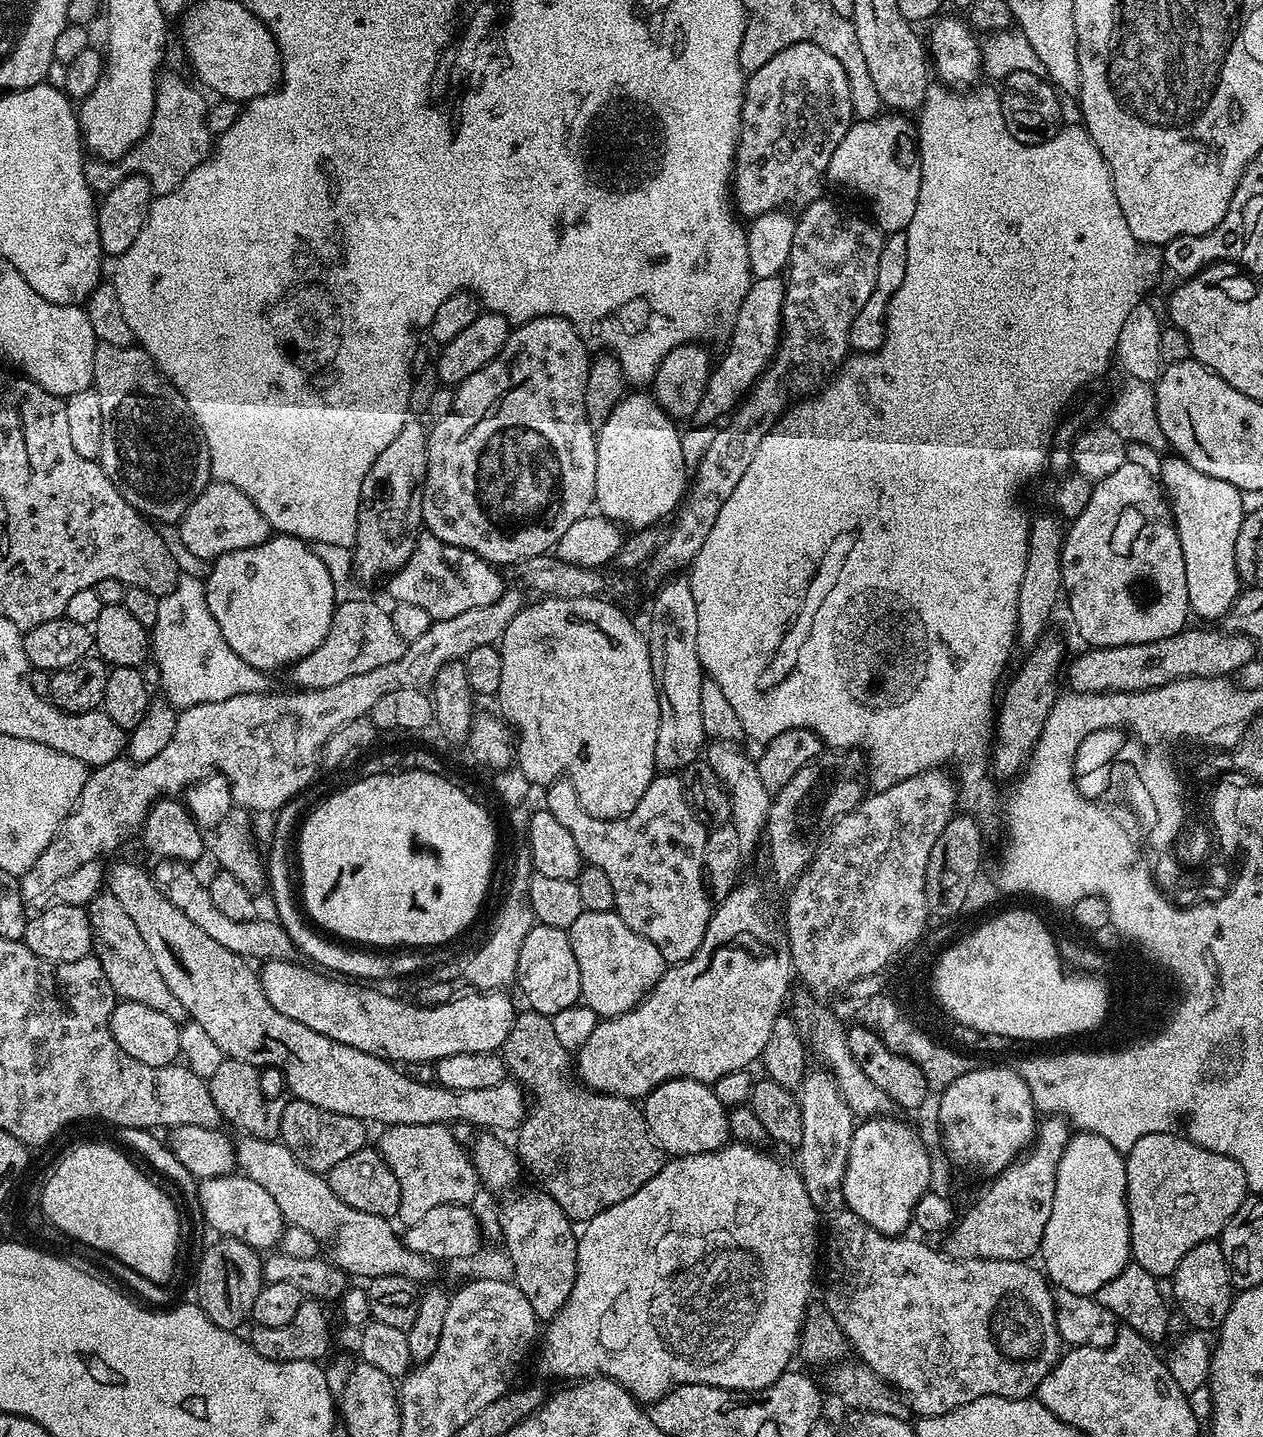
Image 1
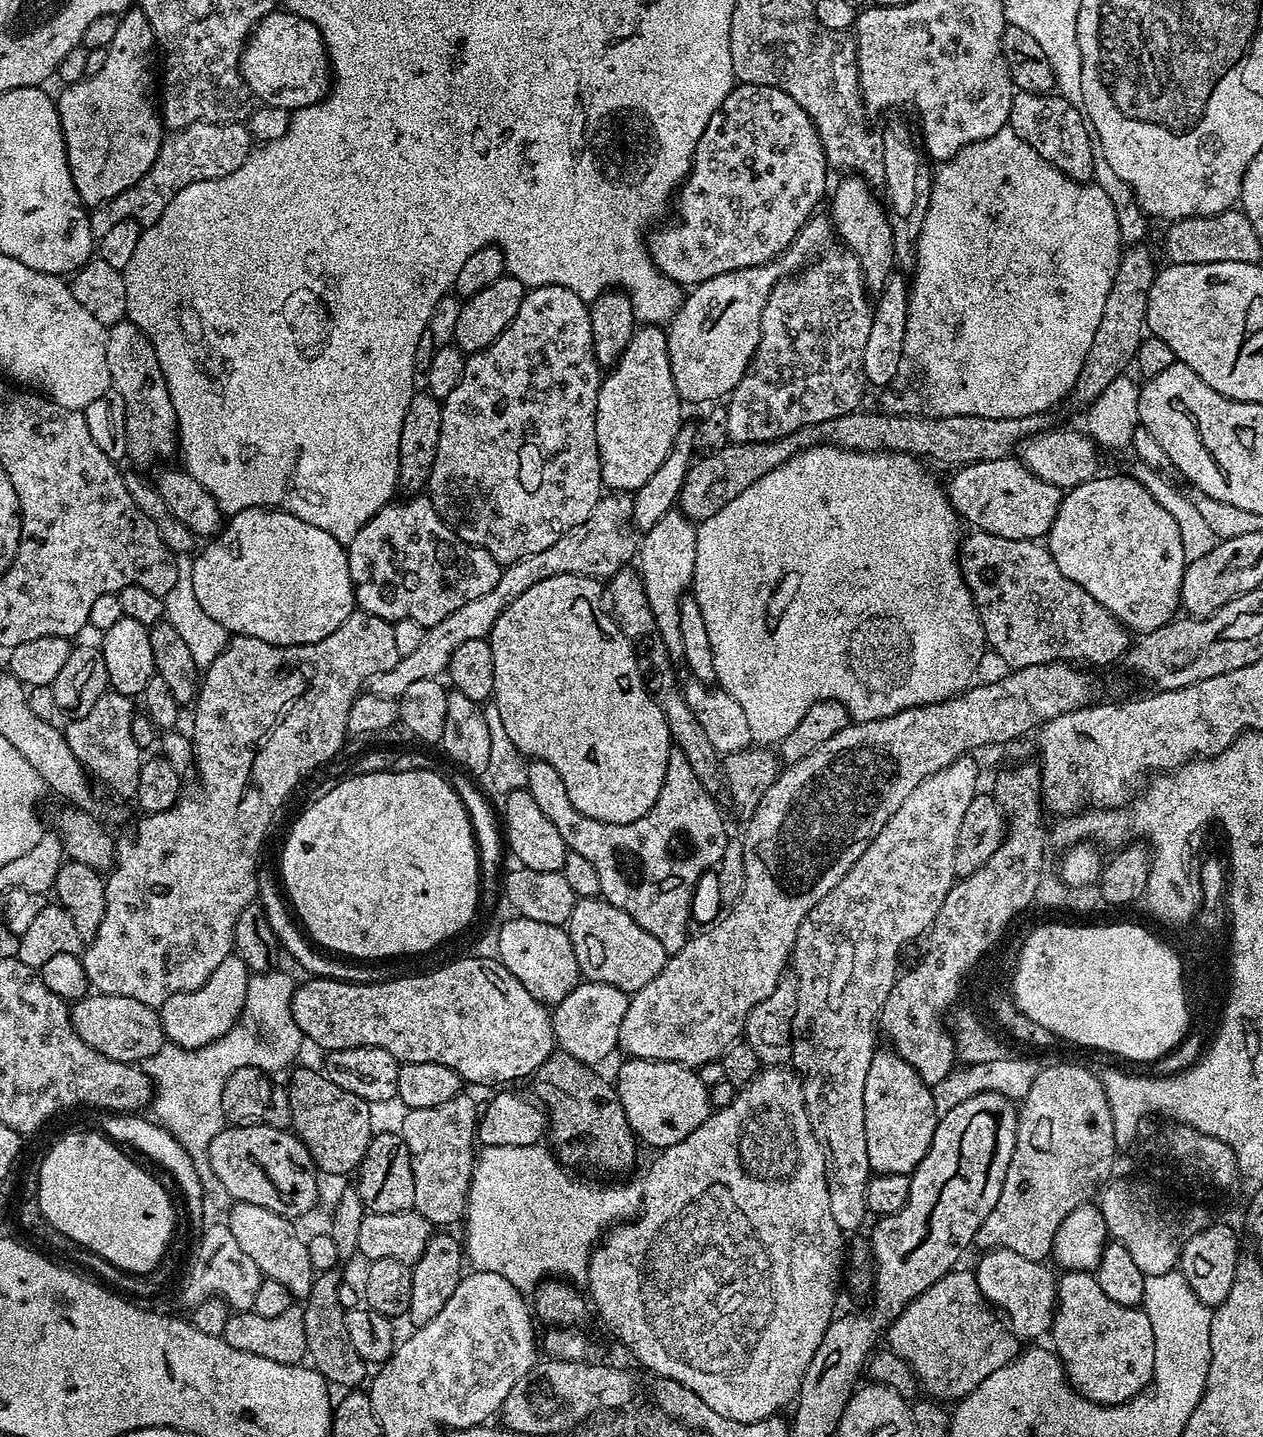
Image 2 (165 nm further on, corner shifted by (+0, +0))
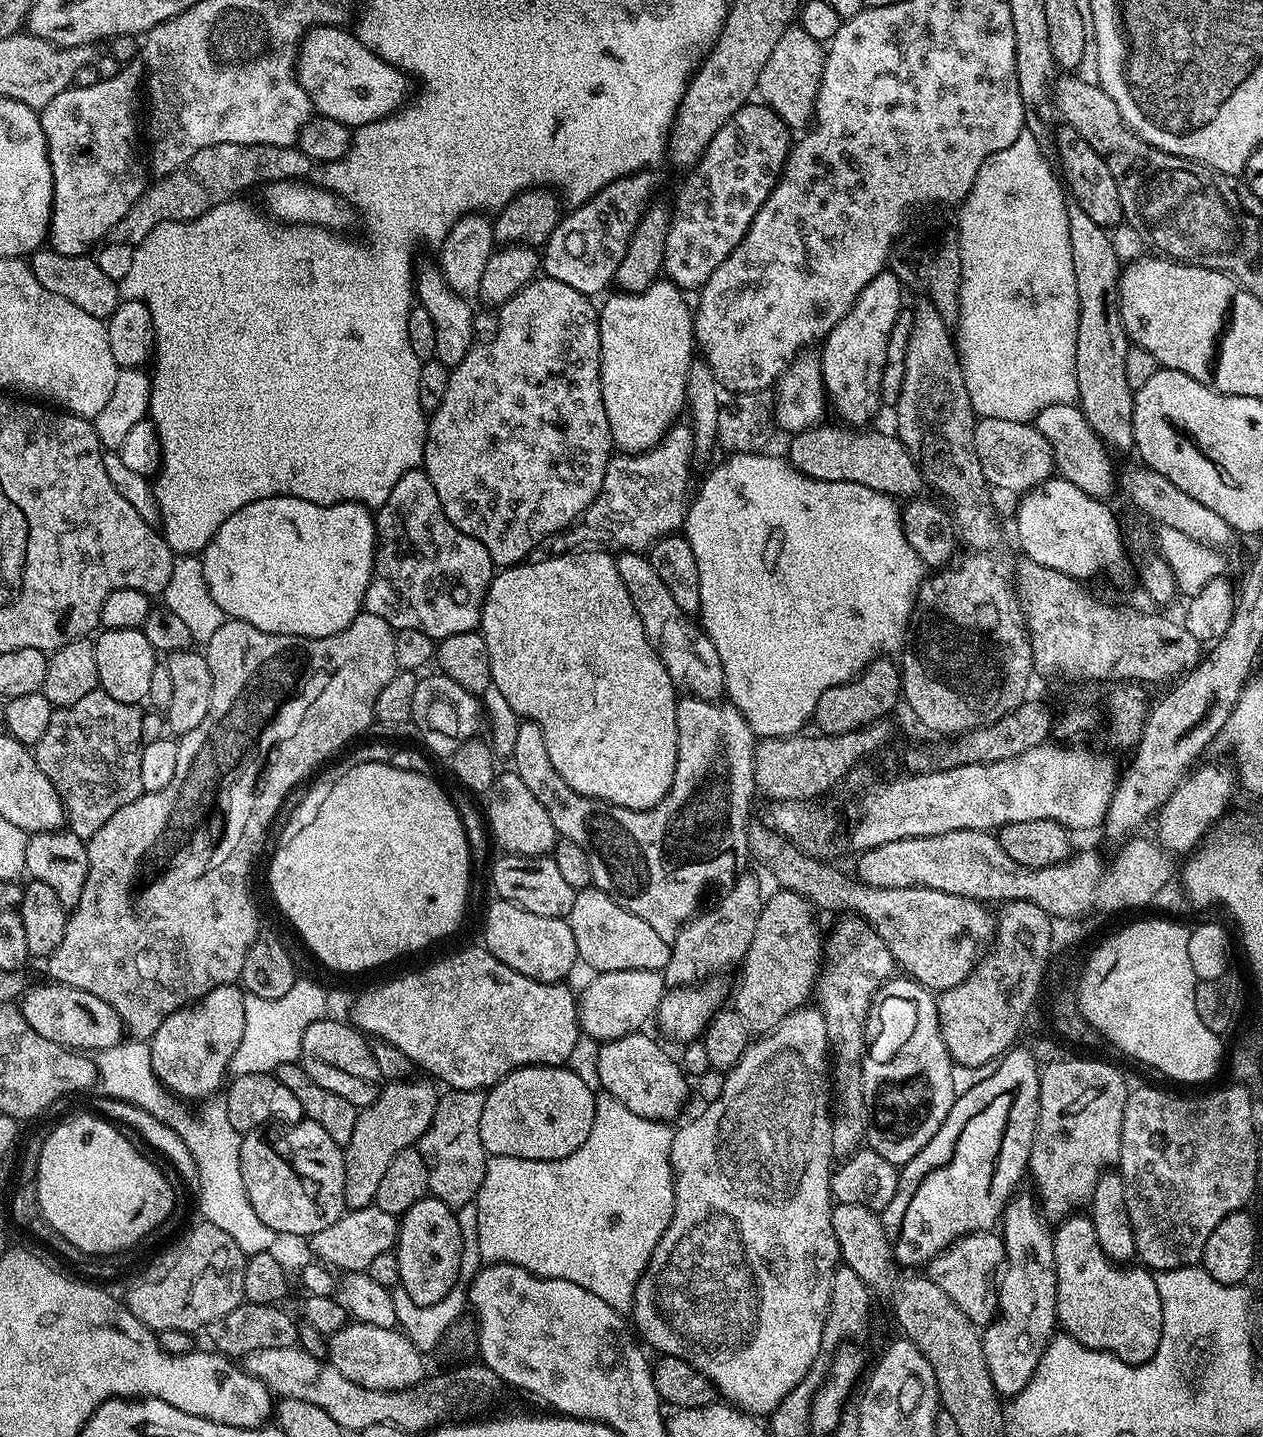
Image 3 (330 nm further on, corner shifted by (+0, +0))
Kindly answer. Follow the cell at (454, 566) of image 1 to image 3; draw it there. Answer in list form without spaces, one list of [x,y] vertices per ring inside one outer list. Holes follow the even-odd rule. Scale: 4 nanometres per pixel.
[[[413,470],[402,474],[402,478],[398,478],[394,490],[390,490],[390,498],[386,498],[382,507],[375,509],[374,519],[376,522],[376,556],[372,561],[372,580],[368,583],[368,589],[364,595],[363,611],[378,614],[378,618],[382,618],[382,622],[386,622],[394,630],[422,630],[422,634],[426,634],[434,642],[450,638],[450,634],[477,631],[480,627],[480,615],[484,609],[484,599],[494,575],[494,565],[490,554],[486,554],[486,546],[482,546],[482,542],[462,534],[462,530],[458,530],[458,526],[454,526],[454,522],[450,522],[450,518],[446,518],[446,514],[438,502],[438,494],[434,494],[434,486],[430,482],[430,478],[422,470]]]

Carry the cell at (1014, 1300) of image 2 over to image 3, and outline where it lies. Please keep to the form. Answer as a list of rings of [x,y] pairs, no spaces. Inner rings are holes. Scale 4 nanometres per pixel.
[[[989,1230],[955,1240],[939,1256],[928,1261],[926,1272],[933,1278],[942,1278],[946,1294],[950,1294],[954,1306],[958,1306],[958,1310],[962,1310],[970,1322],[987,1326],[998,1312],[998,1273],[1004,1263],[1003,1239],[995,1231]]]

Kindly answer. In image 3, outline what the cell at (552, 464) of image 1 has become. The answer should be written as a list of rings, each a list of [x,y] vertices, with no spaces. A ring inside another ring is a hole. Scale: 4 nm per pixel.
[[[537,278],[518,294],[511,296],[505,304],[499,305],[498,312],[500,321],[496,324],[496,337],[481,348],[473,346],[460,364],[449,371],[446,398],[442,398],[427,421],[422,471],[430,478],[446,518],[450,518],[450,522],[454,522],[462,534],[482,542],[493,565],[511,566],[527,561],[532,551],[541,547],[546,538],[563,533],[568,530],[564,528],[583,517],[584,511],[595,502],[602,490],[602,478],[606,478],[606,466],[614,455],[614,445],[600,389],[600,322],[597,305],[563,282]]]

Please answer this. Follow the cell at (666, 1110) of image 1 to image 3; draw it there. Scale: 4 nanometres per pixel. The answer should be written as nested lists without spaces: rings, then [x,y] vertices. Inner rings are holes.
[[[643,1031],[630,1033],[628,1036],[619,1037],[617,1040],[605,1040],[599,1045],[600,1053],[596,1056],[596,1076],[600,1079],[599,1087],[605,1092],[609,1092],[626,1110],[634,1110],[647,1120],[662,1120],[665,1122],[675,1121],[675,1116],[684,1108],[684,1103],[690,1096],[690,1080],[685,1069],[659,1044],[659,1039],[651,1040],[648,1036],[643,1036]]]

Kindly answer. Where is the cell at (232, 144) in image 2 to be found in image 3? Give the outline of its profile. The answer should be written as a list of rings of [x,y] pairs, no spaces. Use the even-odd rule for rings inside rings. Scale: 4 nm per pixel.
[[[219,144],[206,146],[194,154],[178,170],[169,176],[149,183],[138,202],[108,231],[107,239],[114,244],[138,245],[163,220],[196,220],[214,206],[239,197],[247,188],[282,182],[303,181],[311,174],[314,162],[302,154],[299,146],[266,146],[265,144]]]

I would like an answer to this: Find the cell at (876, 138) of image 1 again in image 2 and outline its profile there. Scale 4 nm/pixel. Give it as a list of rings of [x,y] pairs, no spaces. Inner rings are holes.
[[[848,174],[843,179],[844,181],[837,188],[835,185],[830,192],[830,204],[832,200],[830,223],[835,235],[841,236],[848,243],[845,244],[847,251],[853,252],[858,258],[865,284],[869,289],[879,290],[884,287],[897,267],[892,222],[881,197],[879,196],[879,200],[872,193],[873,185],[869,181],[859,174]]]

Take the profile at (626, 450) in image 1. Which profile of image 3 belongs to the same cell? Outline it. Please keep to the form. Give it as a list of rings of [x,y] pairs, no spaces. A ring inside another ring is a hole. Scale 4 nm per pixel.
[[[660,278],[641,292],[617,291],[598,308],[600,322],[600,389],[610,422],[612,443],[621,453],[650,450],[663,440],[676,416],[685,411],[686,374],[694,359],[693,309],[684,301],[685,293],[667,279]]]

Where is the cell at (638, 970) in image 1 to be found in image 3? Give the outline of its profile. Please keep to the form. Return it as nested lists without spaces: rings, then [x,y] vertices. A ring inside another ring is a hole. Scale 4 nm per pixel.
[[[589,886],[577,891],[574,906],[566,917],[570,930],[574,934],[576,955],[584,960],[597,973],[608,971],[648,970],[663,973],[670,962],[671,944],[662,942],[660,935],[638,918],[630,914],[614,898],[610,898],[601,888]]]

